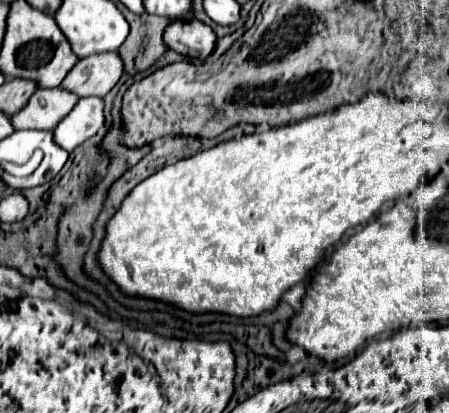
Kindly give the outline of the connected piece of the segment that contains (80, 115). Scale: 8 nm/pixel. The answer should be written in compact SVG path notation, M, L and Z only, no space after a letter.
M99 97L79 99L77 107L53 131L57 143L65 147L65 151L73 151L77 145L91 139L105 125L103 107L105 103Z

